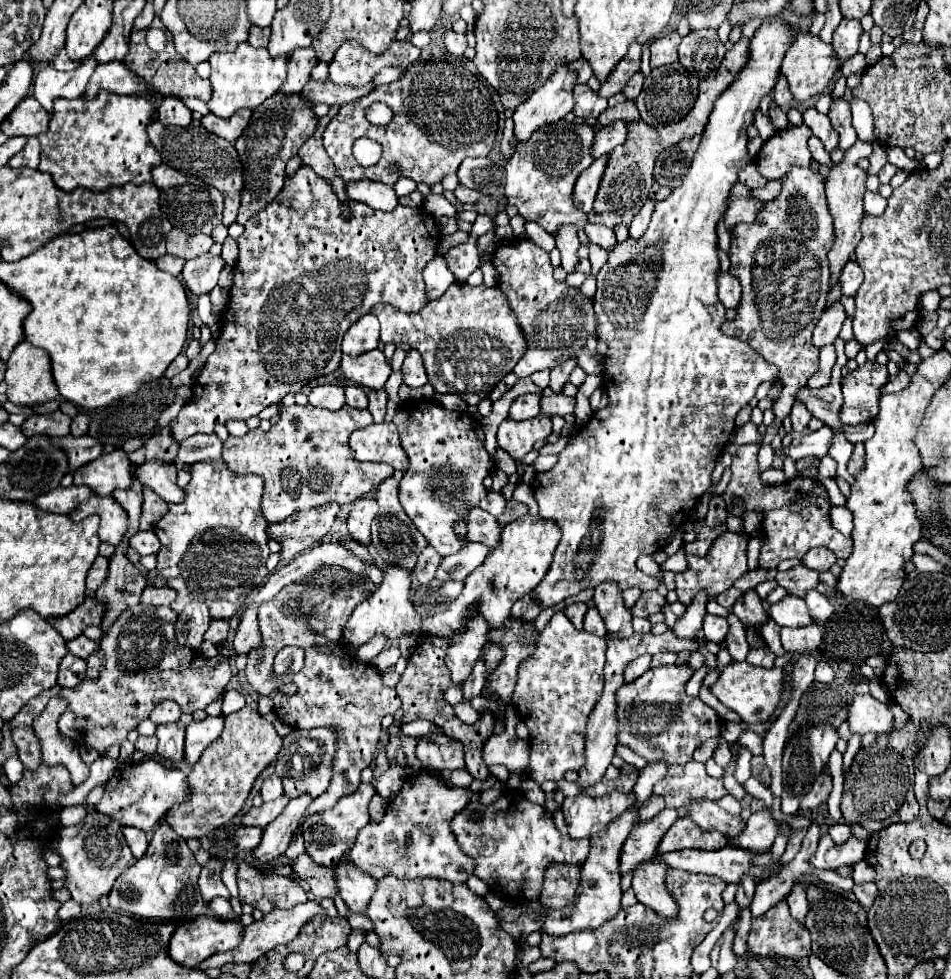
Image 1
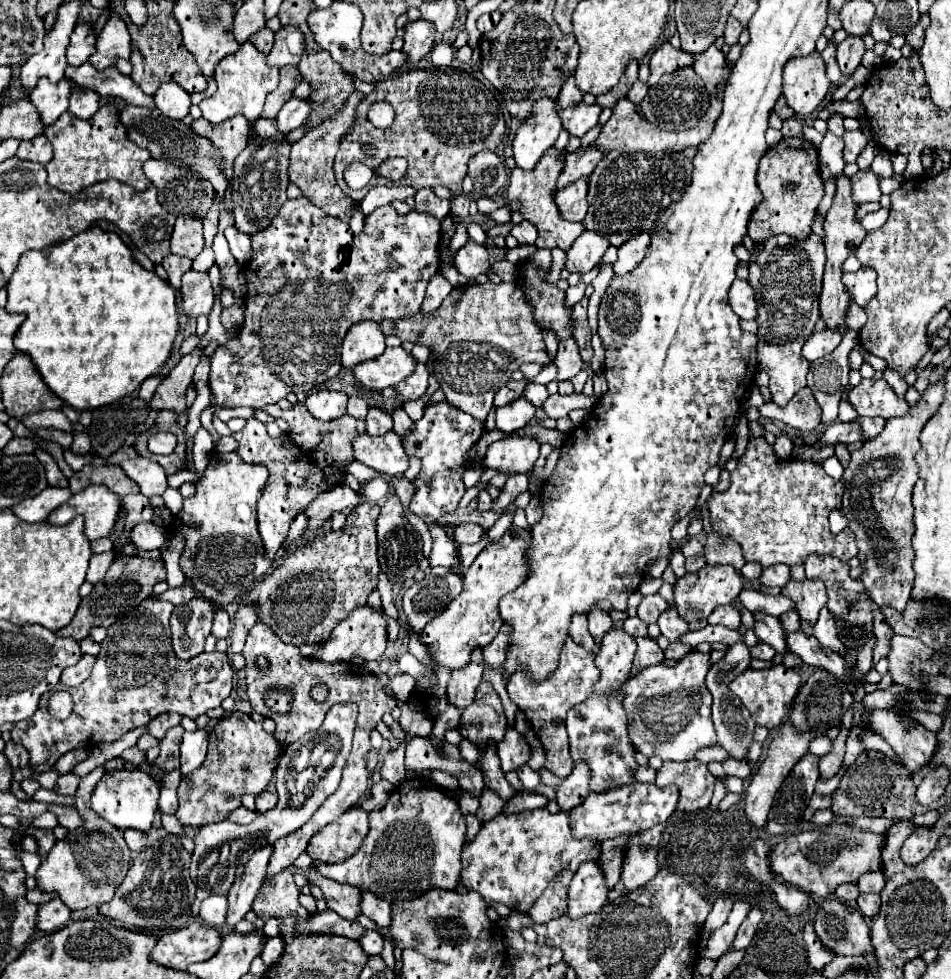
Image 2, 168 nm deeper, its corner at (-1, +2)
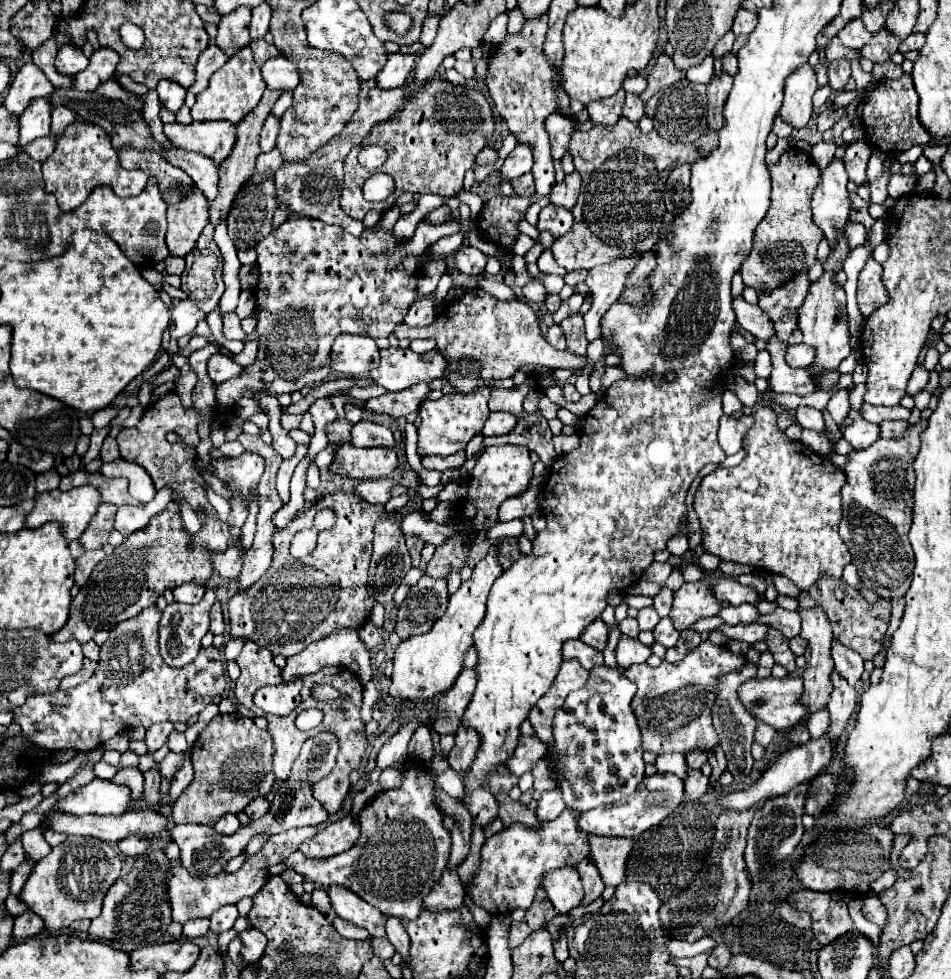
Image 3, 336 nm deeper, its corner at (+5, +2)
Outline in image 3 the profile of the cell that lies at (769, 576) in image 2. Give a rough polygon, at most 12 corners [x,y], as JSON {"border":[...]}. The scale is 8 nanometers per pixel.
{"border":[[772,575],[780,595],[800,595],[788,577]]}

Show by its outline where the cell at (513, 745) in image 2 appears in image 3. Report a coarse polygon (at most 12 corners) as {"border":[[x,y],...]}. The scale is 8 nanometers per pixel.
{"border":[[520,737],[506,767],[516,777],[546,755],[540,739]]}

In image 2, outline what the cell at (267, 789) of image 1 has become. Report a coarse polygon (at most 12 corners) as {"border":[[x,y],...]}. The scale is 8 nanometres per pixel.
{"border":[[264,791],[256,797],[256,811],[266,813],[276,805],[276,793]]}

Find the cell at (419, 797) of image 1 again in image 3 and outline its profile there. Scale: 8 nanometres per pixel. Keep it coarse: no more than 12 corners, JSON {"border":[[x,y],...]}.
{"border":[[408,767],[358,813],[356,845],[286,867],[416,919],[452,837],[434,781]]}

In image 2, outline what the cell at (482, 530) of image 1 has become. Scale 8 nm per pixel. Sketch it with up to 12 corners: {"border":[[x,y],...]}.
{"border":[[474,523],[454,527],[460,545],[480,541],[484,529]]}

